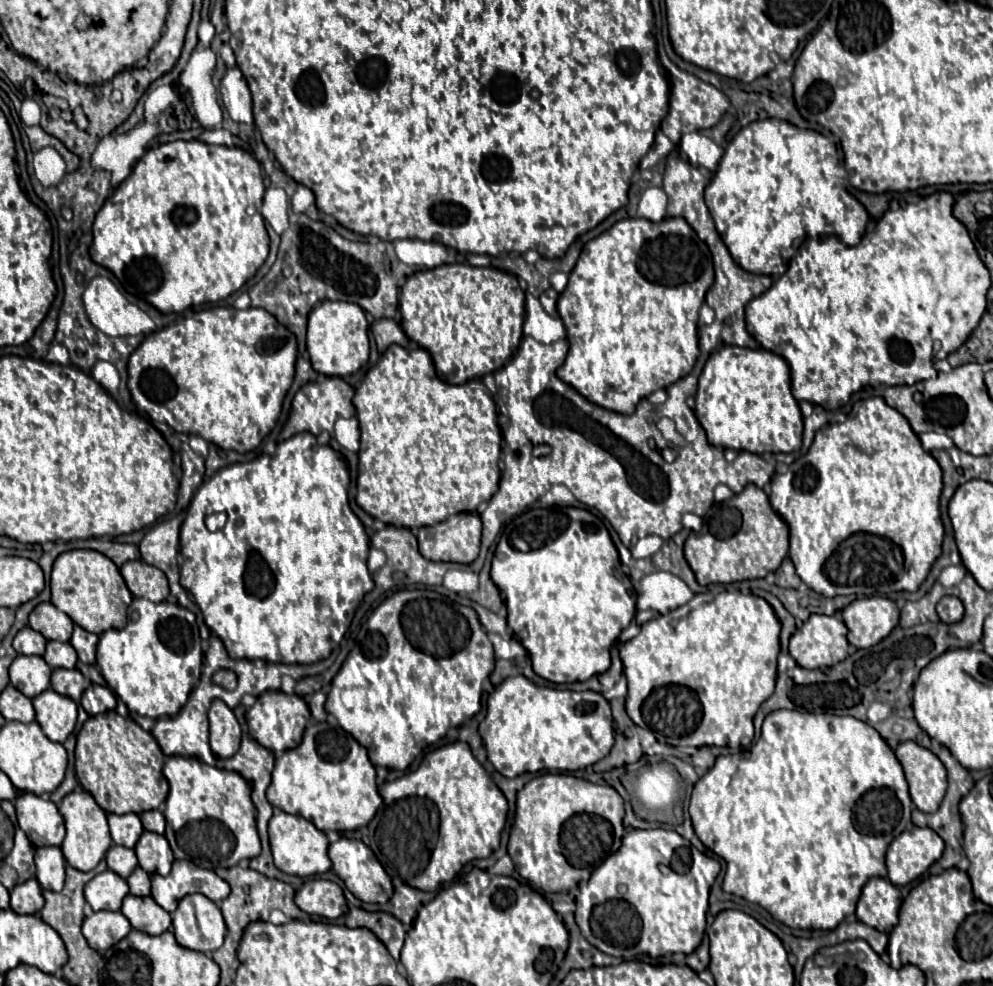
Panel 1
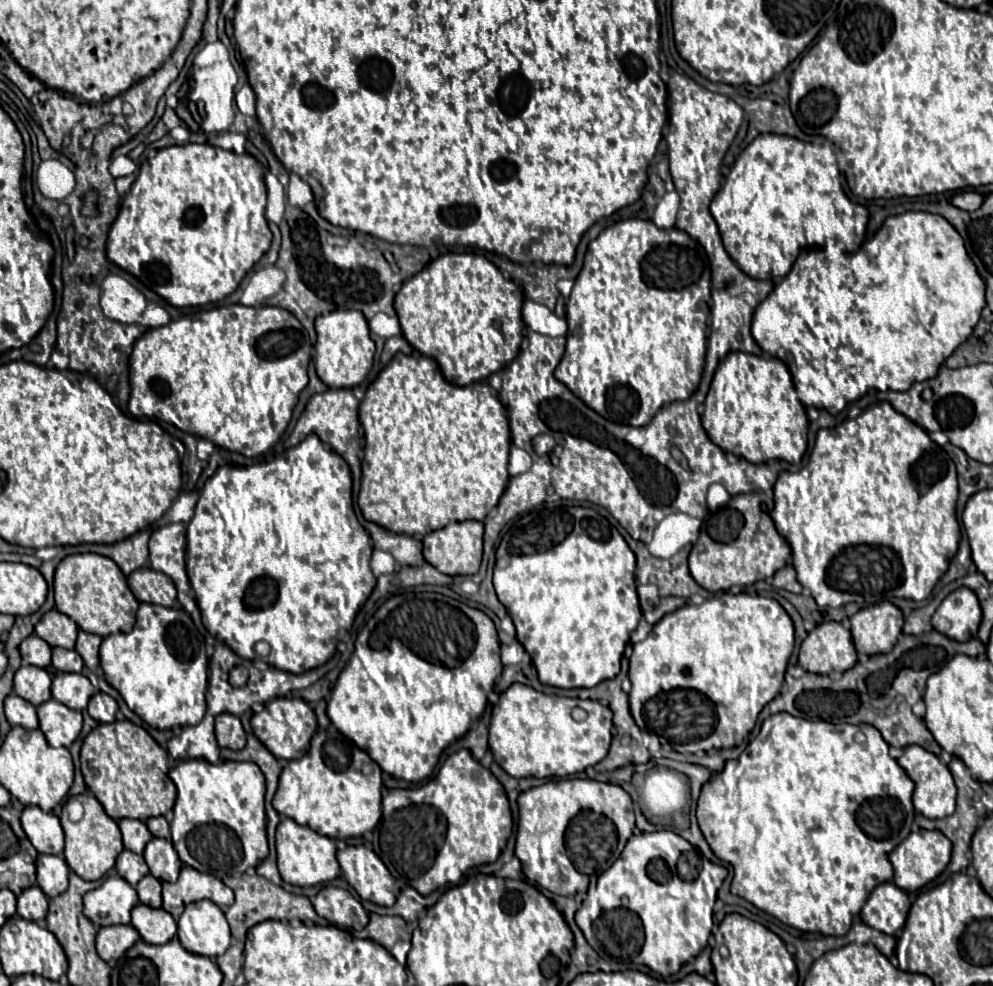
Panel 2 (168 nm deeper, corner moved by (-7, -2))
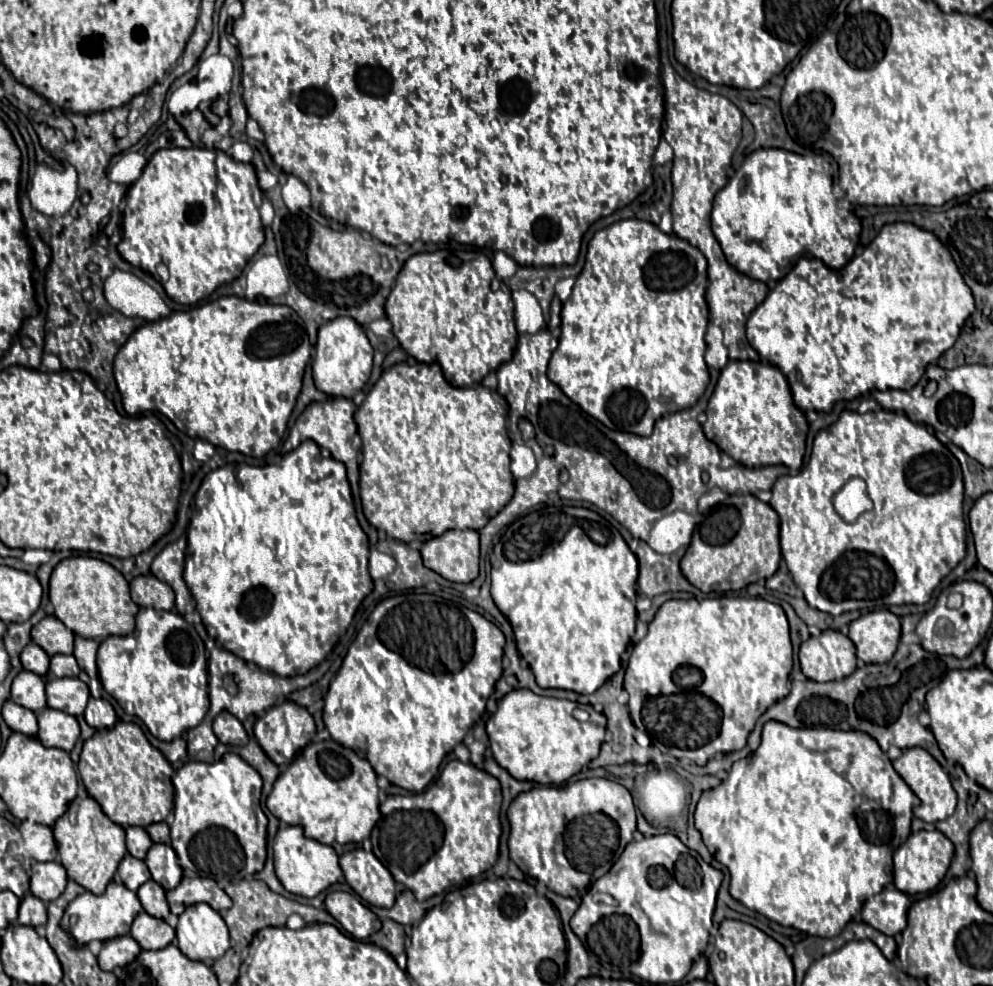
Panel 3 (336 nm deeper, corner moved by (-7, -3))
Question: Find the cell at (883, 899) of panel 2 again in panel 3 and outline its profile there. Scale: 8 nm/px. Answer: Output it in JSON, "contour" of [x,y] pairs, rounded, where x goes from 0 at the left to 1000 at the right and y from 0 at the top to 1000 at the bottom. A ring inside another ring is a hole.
{"contour":[[[891,901],[869,917],[869,935],[881,943],[901,949],[913,939],[915,913],[909,905],[901,901]]]}

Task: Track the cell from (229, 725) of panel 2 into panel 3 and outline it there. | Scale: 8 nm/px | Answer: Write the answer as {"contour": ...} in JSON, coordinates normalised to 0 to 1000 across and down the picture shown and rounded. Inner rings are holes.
{"contour":[[[225,720],[225,722],[217,728],[217,732],[215,732],[215,742],[217,742],[217,746],[221,748],[221,753],[225,753],[225,755],[245,757],[245,755],[251,753],[245,734],[243,734],[237,726],[233,726],[229,720]]]}

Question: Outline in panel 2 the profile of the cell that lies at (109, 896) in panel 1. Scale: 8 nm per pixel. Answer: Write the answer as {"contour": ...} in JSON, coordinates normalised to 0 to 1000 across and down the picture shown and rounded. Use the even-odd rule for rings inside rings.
{"contour":[[[120,887],[108,889],[98,902],[84,910],[84,926],[100,938],[128,938],[132,922],[140,916],[138,904]]]}

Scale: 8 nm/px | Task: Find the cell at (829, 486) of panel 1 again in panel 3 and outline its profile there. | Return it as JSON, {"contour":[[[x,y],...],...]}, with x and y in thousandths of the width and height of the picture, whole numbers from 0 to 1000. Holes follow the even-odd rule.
{"contour":[[[849,416],[847,422],[843,424],[843,428],[839,428],[835,434],[829,434],[819,448],[819,458],[817,458],[817,467],[815,471],[801,483],[787,483],[782,485],[782,489],[778,491],[778,505],[776,505],[776,515],[784,521],[787,525],[787,562],[789,568],[793,572],[793,578],[797,580],[801,592],[807,596],[807,600],[811,602],[811,609],[815,611],[817,617],[833,621],[837,625],[845,625],[847,621],[855,621],[855,619],[887,619],[893,615],[909,615],[909,613],[932,613],[938,606],[938,600],[942,598],[942,594],[972,566],[972,558],[974,558],[974,538],[972,538],[972,527],[970,527],[970,481],[968,481],[968,473],[966,467],[962,469],[962,462],[956,458],[954,452],[950,452],[940,438],[934,436],[934,432],[930,430],[921,430],[917,428],[911,420],[903,420],[903,418],[895,418],[895,416],[885,416],[885,418],[873,418],[873,420],[865,420],[865,418],[857,418],[857,416]],[[855,485],[869,485],[873,491],[873,503],[879,507],[879,517],[871,519],[865,523],[865,527],[861,531],[851,531],[839,517],[837,511],[837,503],[847,497],[847,493],[855,487]]]}

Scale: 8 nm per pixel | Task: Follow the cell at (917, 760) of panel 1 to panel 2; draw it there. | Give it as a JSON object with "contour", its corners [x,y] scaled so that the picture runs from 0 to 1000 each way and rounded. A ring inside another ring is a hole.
{"contour":[[[913,756],[909,766],[903,770],[905,776],[913,782],[913,786],[919,790],[921,794],[921,802],[919,802],[919,816],[925,825],[930,825],[934,831],[948,831],[958,827],[958,823],[962,823],[962,806],[964,806],[964,798],[960,794],[960,786],[956,782],[954,776],[950,776],[940,764],[932,762],[925,756]]]}

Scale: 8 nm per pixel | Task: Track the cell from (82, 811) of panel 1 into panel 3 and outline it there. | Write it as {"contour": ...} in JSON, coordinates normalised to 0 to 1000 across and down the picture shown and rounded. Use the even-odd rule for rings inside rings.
{"contour":[[[84,807],[78,813],[80,813],[78,834],[72,836],[65,826],[53,838],[53,848],[57,854],[59,870],[72,892],[76,892],[78,897],[82,897],[86,903],[94,907],[104,907],[108,897],[114,892],[118,884],[120,874],[128,866],[126,842],[118,838],[116,834],[112,834],[92,807]]]}

